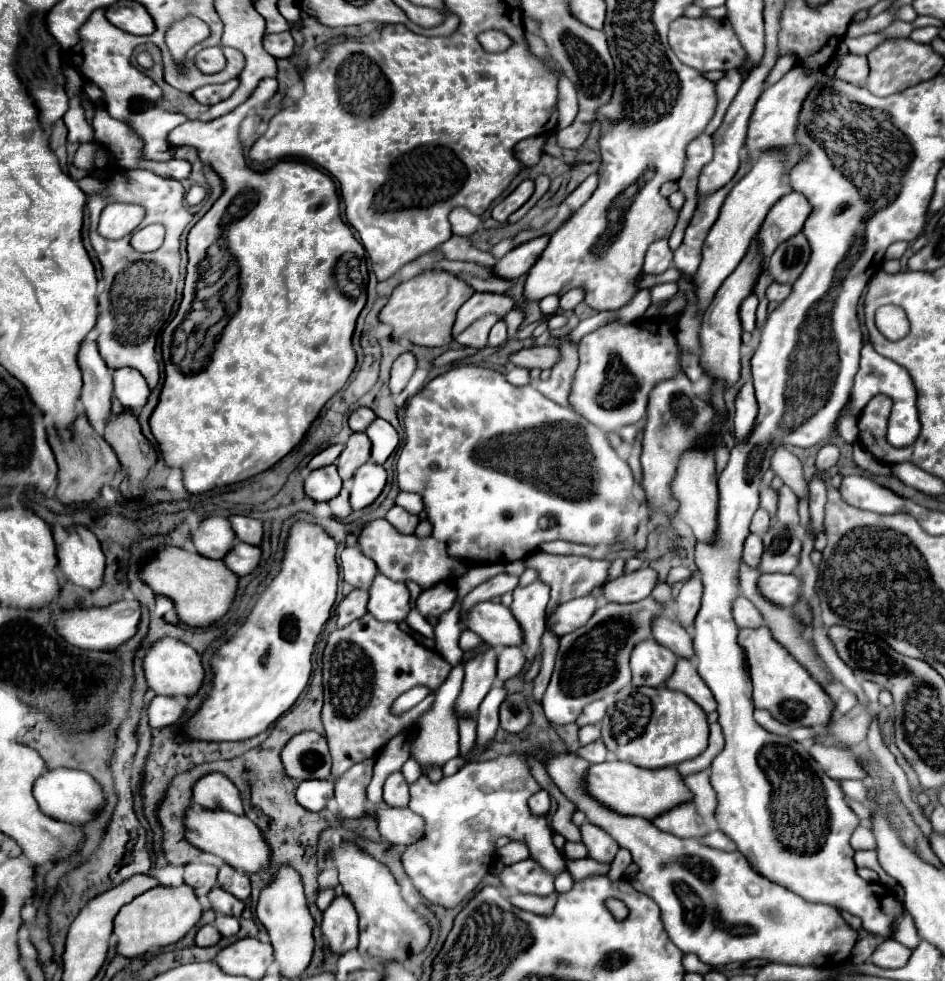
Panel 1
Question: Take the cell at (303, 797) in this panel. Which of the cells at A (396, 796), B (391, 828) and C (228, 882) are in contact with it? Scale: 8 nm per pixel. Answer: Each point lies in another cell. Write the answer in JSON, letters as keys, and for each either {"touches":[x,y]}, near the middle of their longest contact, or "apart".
{"A":"apart","B":"apart","C":"apart"}

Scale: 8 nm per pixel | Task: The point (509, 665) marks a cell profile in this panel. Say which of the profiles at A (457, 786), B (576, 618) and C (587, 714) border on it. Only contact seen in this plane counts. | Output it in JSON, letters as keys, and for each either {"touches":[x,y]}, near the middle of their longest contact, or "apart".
{"A":"apart","B":"apart","C":"apart"}

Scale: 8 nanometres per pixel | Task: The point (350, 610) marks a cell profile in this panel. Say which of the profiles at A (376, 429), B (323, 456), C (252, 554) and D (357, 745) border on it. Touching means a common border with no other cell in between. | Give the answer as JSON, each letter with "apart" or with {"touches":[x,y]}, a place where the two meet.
{"A":"apart","B":"apart","C":"apart","D":{"touches":[351,621]}}

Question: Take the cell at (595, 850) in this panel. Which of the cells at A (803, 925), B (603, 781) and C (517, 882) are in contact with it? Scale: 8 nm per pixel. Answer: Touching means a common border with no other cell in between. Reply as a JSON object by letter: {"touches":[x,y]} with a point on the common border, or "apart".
{"A":{"touches":[606,830]},"B":"apart","C":"apart"}

